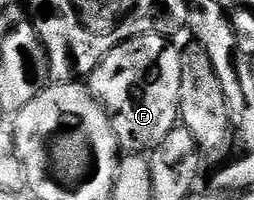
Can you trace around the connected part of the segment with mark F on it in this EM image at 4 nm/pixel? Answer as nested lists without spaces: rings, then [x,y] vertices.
[[[144,34],[128,38],[119,44],[87,79],[87,85],[97,103],[105,109],[107,120],[117,137],[117,145],[130,154],[151,152],[179,124],[179,76],[181,75],[181,50],[169,46],[170,39],[160,34]]]

